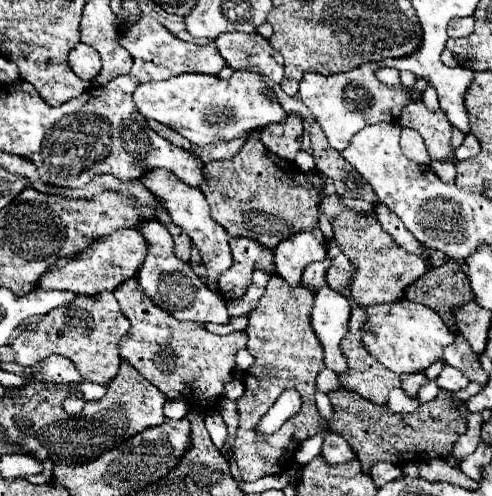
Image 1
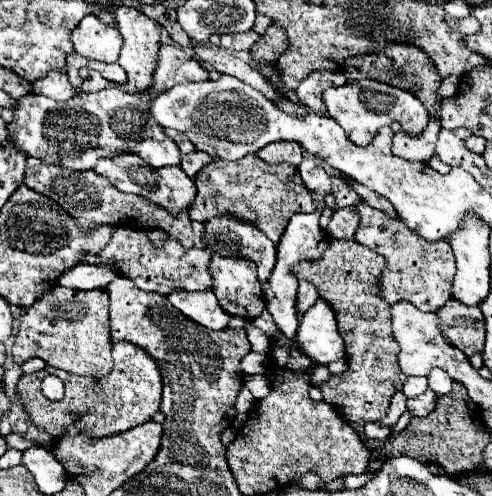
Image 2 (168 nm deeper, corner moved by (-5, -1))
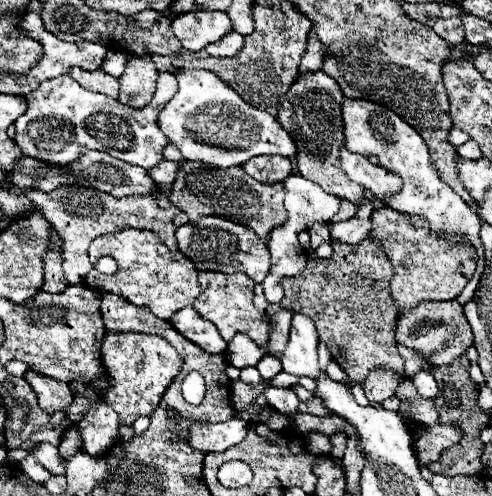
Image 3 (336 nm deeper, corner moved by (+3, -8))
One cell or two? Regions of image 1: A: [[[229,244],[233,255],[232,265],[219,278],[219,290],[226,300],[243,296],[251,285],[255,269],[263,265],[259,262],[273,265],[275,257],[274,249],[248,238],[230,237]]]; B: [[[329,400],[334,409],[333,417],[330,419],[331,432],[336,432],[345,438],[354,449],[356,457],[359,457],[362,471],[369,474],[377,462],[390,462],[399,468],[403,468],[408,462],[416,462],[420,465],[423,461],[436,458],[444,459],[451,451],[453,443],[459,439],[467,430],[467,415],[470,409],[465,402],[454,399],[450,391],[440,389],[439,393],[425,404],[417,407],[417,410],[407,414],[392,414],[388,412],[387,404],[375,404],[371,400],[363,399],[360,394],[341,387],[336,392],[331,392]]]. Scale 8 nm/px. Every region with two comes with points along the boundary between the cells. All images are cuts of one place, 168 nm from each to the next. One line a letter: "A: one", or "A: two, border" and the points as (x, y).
A: one
B: one

